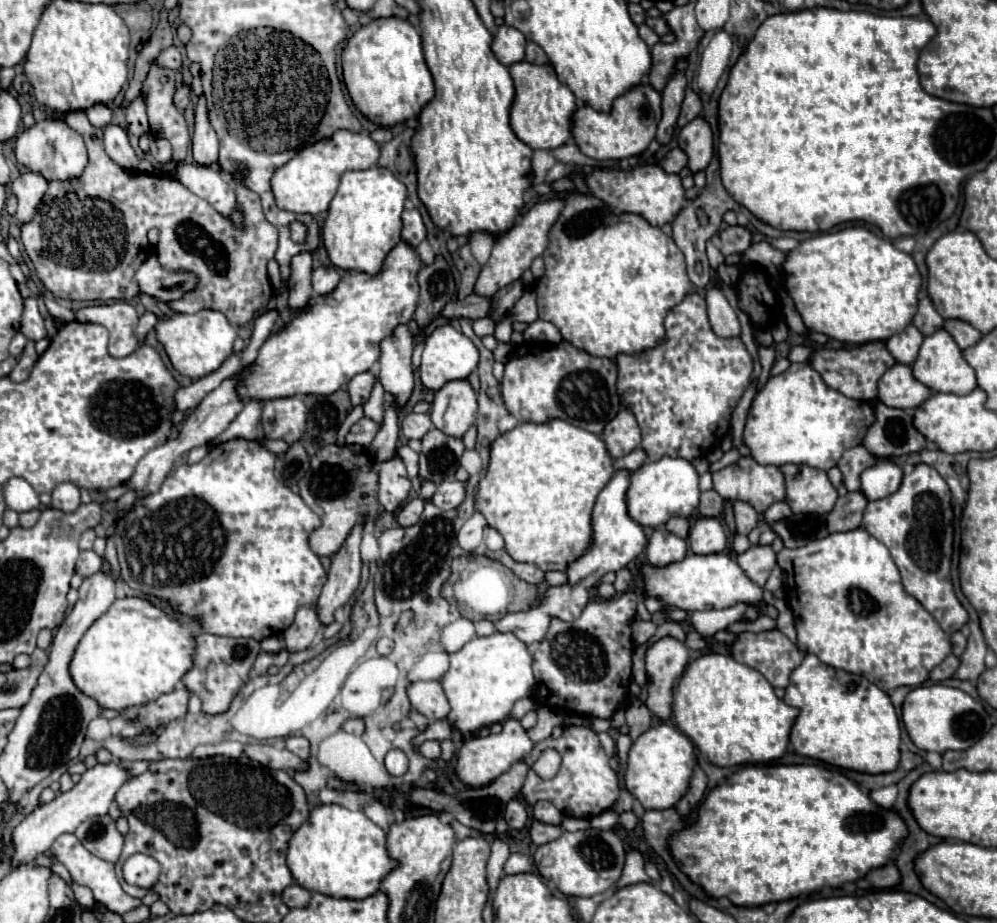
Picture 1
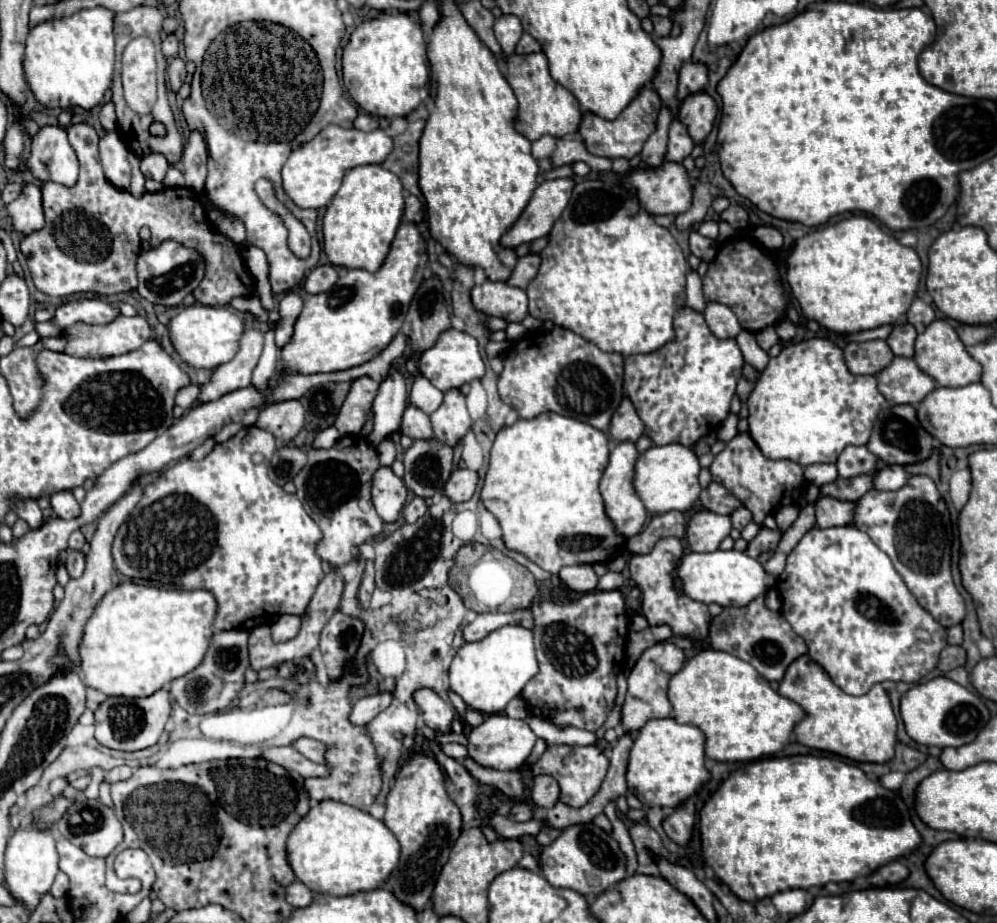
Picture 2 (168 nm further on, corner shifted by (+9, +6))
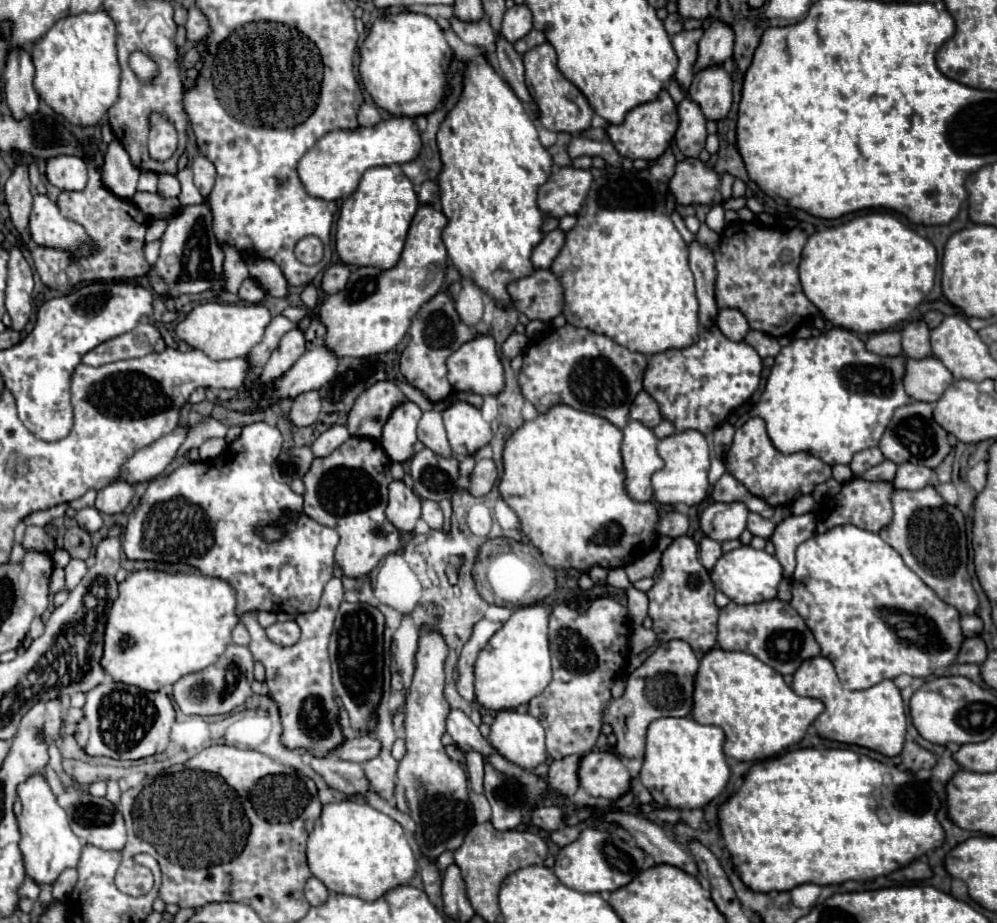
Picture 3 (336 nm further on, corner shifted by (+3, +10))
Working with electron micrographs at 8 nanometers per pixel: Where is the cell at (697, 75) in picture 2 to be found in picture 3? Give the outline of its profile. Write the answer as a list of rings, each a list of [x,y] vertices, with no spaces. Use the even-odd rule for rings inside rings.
[[[709,23],[703,39],[699,41],[695,73],[711,65],[723,65],[733,55],[733,31],[723,23]]]

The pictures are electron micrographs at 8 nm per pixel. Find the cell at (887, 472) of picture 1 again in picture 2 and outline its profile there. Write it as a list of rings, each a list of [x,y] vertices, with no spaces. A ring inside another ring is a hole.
[[[887,465],[877,471],[875,477],[875,487],[879,491],[897,491],[901,489],[909,479],[909,473],[901,465]]]

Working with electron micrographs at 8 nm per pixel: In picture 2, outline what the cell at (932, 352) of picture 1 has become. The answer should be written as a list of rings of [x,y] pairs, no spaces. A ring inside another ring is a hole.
[[[935,319],[915,341],[915,361],[929,373],[941,387],[965,387],[981,379],[981,365],[967,353],[963,341],[949,321]]]

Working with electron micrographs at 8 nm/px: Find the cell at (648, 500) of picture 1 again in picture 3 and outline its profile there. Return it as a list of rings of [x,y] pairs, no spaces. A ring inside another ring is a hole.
[[[693,429],[669,435],[659,441],[659,457],[663,457],[665,467],[655,471],[651,477],[655,499],[663,505],[677,505],[677,503],[699,505],[707,497],[707,489],[709,489],[709,479],[707,479],[709,443],[705,435]]]

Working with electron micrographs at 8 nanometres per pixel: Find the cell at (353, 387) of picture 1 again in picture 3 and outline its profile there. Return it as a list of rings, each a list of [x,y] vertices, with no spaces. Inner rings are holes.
[[[377,381],[371,385],[371,389],[365,389],[355,399],[355,405],[347,417],[349,433],[355,437],[371,437],[379,441],[381,427],[389,413],[405,399],[407,397],[391,381]]]

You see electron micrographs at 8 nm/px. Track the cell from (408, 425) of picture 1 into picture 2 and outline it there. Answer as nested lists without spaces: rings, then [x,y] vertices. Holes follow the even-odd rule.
[[[409,405],[403,417],[403,425],[401,425],[401,433],[411,437],[413,441],[417,439],[431,439],[433,437],[433,427],[431,427],[431,419],[427,413],[423,413],[421,409]]]

